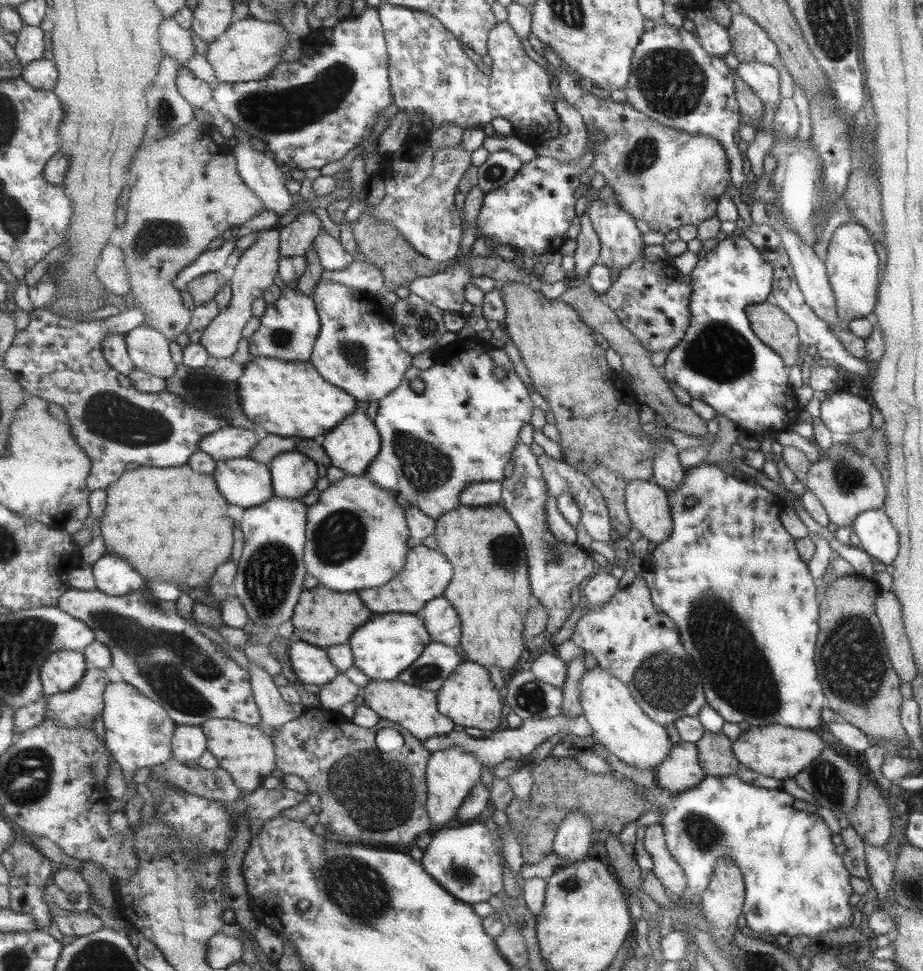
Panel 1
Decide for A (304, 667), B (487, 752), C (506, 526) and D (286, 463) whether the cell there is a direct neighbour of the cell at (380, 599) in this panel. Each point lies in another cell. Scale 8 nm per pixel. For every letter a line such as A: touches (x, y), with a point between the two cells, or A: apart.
A: apart
B: apart
C: touches (452, 565)
D: apart

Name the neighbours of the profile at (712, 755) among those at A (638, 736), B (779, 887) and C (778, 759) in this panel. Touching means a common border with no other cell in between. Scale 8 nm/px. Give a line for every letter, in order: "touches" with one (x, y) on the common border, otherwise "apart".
A: apart
B: touches (718, 776)
C: touches (733, 754)

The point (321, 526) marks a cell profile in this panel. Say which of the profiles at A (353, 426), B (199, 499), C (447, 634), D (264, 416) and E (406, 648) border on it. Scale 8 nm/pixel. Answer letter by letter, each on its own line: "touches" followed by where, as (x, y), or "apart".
A: touches (356, 475)
B: apart
C: apart
D: apart
E: apart

